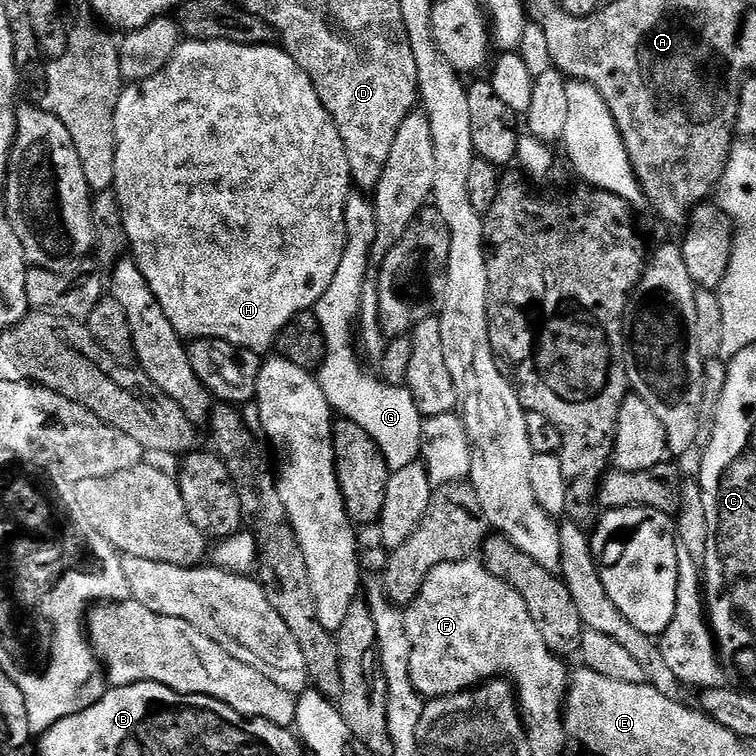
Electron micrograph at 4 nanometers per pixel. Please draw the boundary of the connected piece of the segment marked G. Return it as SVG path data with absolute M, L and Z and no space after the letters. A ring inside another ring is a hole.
M349 195L346 202L346 234L346 250L342 254L338 274L334 274L334 282L330 282L326 294L322 294L314 309L324 331L328 351L318 369L318 379L333 413L350 422L358 422L358 426L374 438L378 450L382 450L386 458L389 473L393 473L421 459L420 443L425 417L417 412L416 399L407 387L386 384L373 373L372 377L360 365L361 357L354 347L354 329L357 327L363 286L370 280L368 268L372 264L371 247L375 240L375 206L367 195Z

